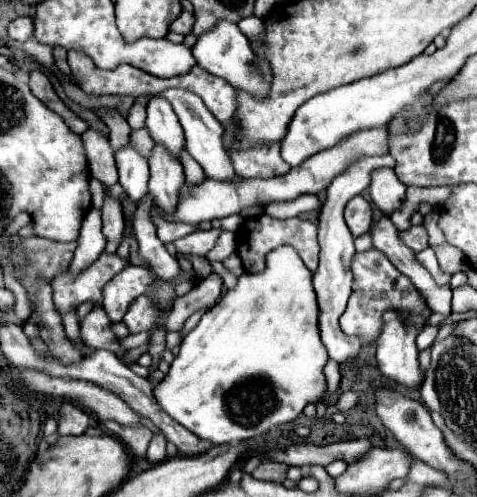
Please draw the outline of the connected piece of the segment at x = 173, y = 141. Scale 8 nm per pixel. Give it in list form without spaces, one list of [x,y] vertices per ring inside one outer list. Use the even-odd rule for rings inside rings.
[[[155,96],[147,104],[147,120],[145,126],[151,134],[151,138],[159,144],[163,144],[173,156],[177,156],[185,148],[183,128],[167,102],[167,98]]]

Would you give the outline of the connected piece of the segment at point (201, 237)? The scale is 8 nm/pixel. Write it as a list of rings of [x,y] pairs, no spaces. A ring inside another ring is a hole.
[[[221,228],[197,230],[197,232],[193,232],[193,234],[187,234],[187,236],[179,238],[179,240],[175,240],[173,244],[175,244],[177,252],[181,252],[181,254],[205,256],[205,254],[213,248],[213,244],[215,244],[215,240],[217,240],[217,236],[219,236],[221,232]]]

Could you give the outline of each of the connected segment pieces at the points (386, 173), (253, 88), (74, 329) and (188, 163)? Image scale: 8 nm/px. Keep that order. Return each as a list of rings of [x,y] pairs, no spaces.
[[[391,168],[373,172],[369,192],[371,192],[371,200],[375,202],[375,206],[387,216],[399,210],[405,200],[405,186],[397,180]]]
[[[219,20],[213,30],[207,30],[205,34],[197,36],[195,46],[191,48],[195,60],[199,66],[203,66],[207,72],[227,80],[231,86],[241,88],[245,92],[251,92],[255,98],[267,98],[269,96],[269,82],[271,82],[271,68],[269,64],[255,56],[255,52],[249,46],[249,40],[245,34],[239,30],[237,24]]]
[[[71,310],[71,312],[67,312],[67,314],[63,316],[63,326],[65,326],[67,338],[69,338],[73,344],[85,346],[85,342],[79,338],[79,320],[77,320],[77,316],[75,316],[75,310]]]
[[[185,150],[183,152],[183,168],[185,168],[185,176],[187,176],[187,184],[197,184],[197,182],[201,182],[203,178],[205,178],[205,174],[203,174],[203,168],[189,156],[189,152]]]

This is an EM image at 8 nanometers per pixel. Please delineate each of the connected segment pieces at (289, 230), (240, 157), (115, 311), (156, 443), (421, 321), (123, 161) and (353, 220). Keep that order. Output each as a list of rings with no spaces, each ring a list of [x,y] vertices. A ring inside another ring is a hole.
[[[255,216],[255,218],[247,218],[243,222],[243,226],[237,230],[237,254],[245,266],[247,272],[257,274],[265,268],[265,258],[271,250],[279,248],[279,246],[293,246],[299,254],[299,258],[305,262],[305,266],[315,272],[317,270],[317,254],[319,254],[319,244],[317,244],[317,226],[309,220],[301,220],[301,218],[287,218],[287,220],[277,220],[277,218],[269,218],[269,216]]]
[[[279,144],[231,152],[231,162],[235,172],[243,178],[271,178],[289,172],[289,166],[279,156]]]
[[[127,266],[103,288],[103,310],[111,322],[121,322],[131,302],[147,294],[155,286],[155,278],[143,266]]]
[[[161,432],[153,436],[153,440],[151,440],[151,444],[149,444],[149,450],[147,450],[147,460],[149,460],[151,464],[157,464],[157,462],[161,462],[161,460],[167,458],[167,456],[165,456],[165,444],[167,444],[167,440],[163,438]]]
[[[371,248],[367,252],[359,252],[353,256],[353,274],[355,274],[355,282],[353,282],[353,294],[349,298],[347,310],[343,312],[339,324],[341,330],[347,336],[361,336],[367,344],[375,342],[375,338],[381,332],[381,314],[385,310],[407,310],[411,316],[411,322],[417,326],[417,330],[421,330],[425,326],[425,318],[429,316],[429,308],[425,306],[421,294],[417,292],[417,288],[407,280],[407,276],[403,276],[387,258],[385,254],[381,254],[379,250]]]
[[[123,146],[121,150],[115,152],[115,162],[119,170],[119,184],[133,202],[139,202],[147,194],[149,182],[147,158],[139,154],[135,148]]]
[[[355,196],[345,206],[345,222],[353,236],[361,236],[371,228],[371,204],[363,196]]]

